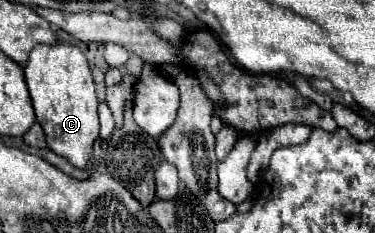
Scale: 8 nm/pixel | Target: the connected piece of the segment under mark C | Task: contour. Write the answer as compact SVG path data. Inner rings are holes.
M39 44L31 50L29 62L23 66L25 82L33 98L37 122L41 124L47 148L67 158L75 168L85 168L93 156L93 144L99 138L97 96L85 54L69 44Z

